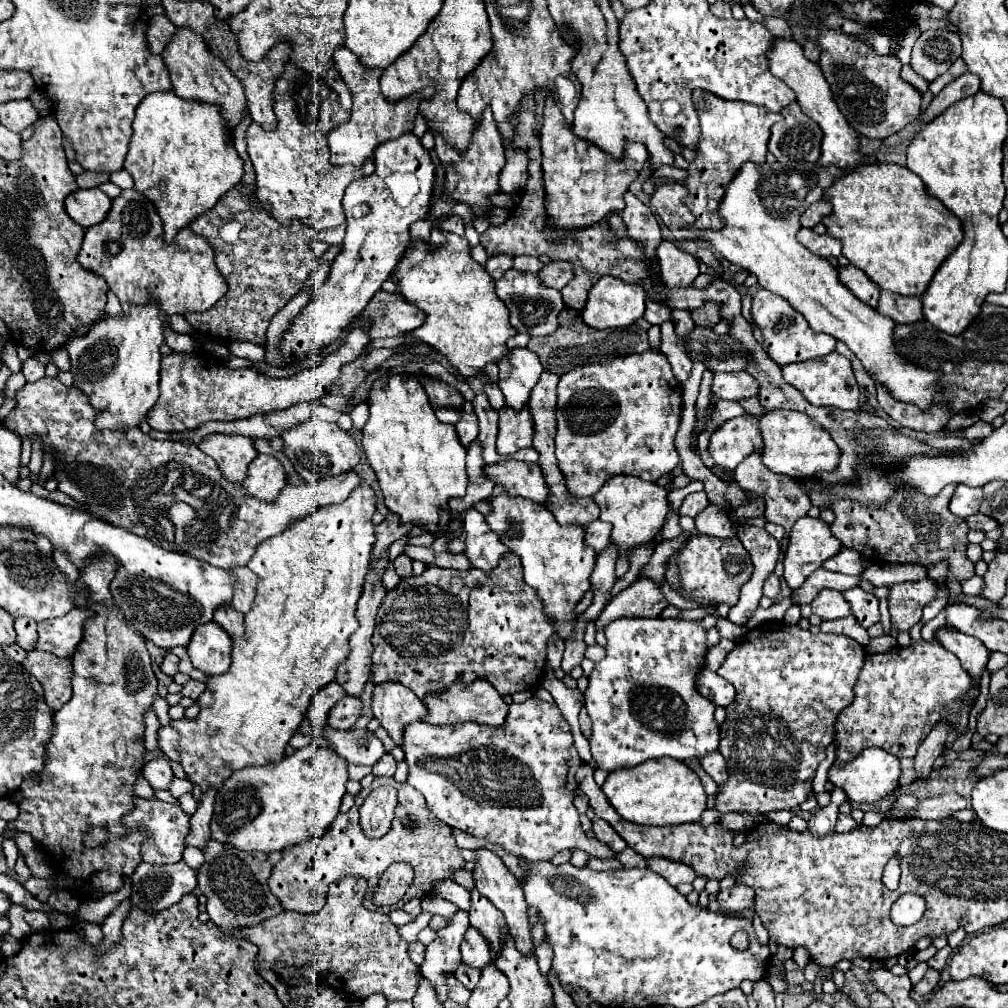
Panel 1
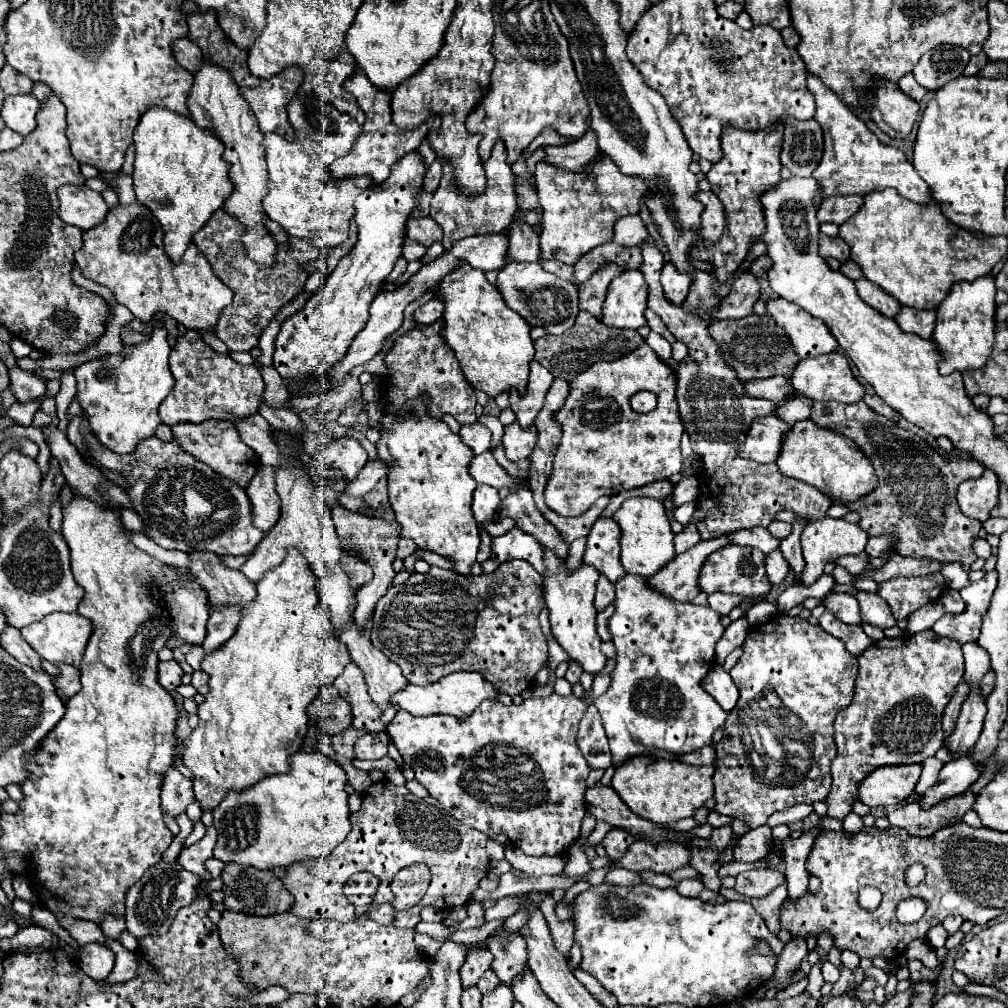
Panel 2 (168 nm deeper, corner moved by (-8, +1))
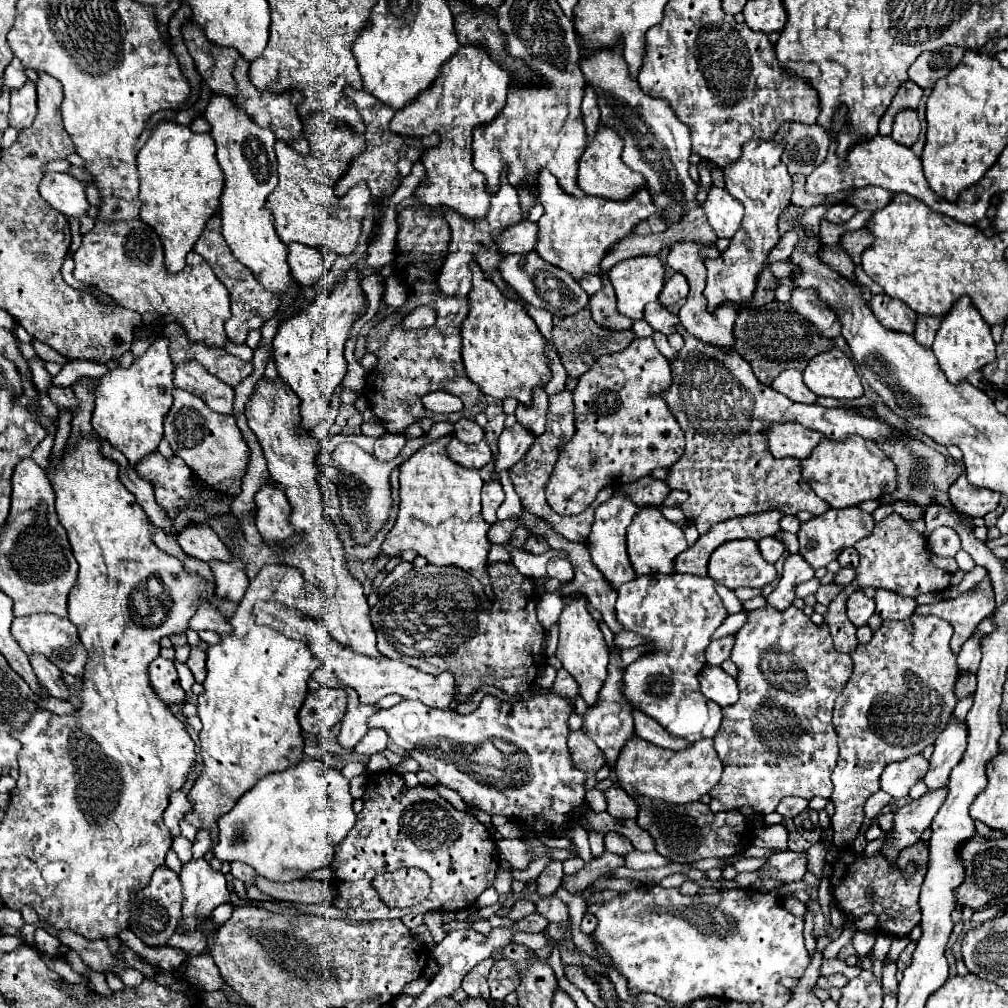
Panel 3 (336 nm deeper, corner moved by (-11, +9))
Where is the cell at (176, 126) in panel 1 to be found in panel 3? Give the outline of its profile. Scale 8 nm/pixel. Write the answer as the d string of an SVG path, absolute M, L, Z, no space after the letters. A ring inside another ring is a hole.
M159 122L153 130L153 136L137 154L137 168L141 178L139 200L143 202L139 216L147 226L151 226L159 234L165 250L167 272L175 274L185 268L187 252L193 250L207 220L215 214L219 206L219 196L223 192L223 172L215 158L215 142L209 134L195 134L187 126L181 126L177 122Z

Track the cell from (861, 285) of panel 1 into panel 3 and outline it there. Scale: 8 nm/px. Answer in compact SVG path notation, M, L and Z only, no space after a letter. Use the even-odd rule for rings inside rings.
M873 296L869 308L873 310L873 314L877 316L877 320L893 332L905 332L905 334L913 334L915 332L915 320L917 314L907 308L907 304L903 304L901 300L889 298L889 296Z

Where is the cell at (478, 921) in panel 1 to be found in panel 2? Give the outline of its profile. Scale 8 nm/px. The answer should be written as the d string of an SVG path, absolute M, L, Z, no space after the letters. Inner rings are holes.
M504 924L498 926L488 938L488 950L494 954L492 970L502 982L512 982L514 976L518 976L520 970L526 968L528 954L526 954L526 942L516 932L504 932Z

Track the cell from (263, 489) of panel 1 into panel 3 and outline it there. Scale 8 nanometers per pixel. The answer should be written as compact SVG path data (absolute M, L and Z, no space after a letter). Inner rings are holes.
M267 482L255 494L255 504L257 504L255 526L267 544L281 542L293 534L293 526L289 522L291 504L287 502L287 496L281 488L275 488L273 484Z

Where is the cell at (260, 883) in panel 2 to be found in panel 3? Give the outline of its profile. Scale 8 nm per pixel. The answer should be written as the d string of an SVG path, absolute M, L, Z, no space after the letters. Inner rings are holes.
M233 862L233 864L231 864L231 874L233 874L237 880L241 880L243 884L253 884L255 878L257 878L255 870L253 870L249 864L243 864L243 862Z

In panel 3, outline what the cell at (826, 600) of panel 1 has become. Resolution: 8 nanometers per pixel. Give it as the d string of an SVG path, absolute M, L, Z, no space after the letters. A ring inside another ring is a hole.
M855 592L849 596L847 616L857 628L865 626L873 614L875 614L875 602L871 598L867 598L863 592Z

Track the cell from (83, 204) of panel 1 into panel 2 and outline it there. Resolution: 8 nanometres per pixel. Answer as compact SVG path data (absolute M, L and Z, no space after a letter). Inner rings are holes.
M62 186L60 196L60 218L80 230L90 230L106 220L108 204L100 192L88 186Z

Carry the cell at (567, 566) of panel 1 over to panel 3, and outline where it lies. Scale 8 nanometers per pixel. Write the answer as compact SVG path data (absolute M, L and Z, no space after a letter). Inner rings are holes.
M571 596L571 600L565 604L559 616L559 646L557 646L555 656L561 660L563 668L571 672L571 676L579 684L579 696L587 702L587 706L593 706L607 680L609 648L597 622L587 612L585 596Z

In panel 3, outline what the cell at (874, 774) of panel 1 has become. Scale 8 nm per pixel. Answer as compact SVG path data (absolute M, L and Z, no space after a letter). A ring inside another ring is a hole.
M921 754L889 764L881 776L881 790L885 790L897 800L905 798L911 786L927 774L927 768L929 768L929 762Z

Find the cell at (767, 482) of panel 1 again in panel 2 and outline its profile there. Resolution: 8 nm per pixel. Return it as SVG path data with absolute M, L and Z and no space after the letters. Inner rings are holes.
M796 516L796 522L792 524L792 532L790 536L786 536L784 540L780 540L780 550L784 554L784 558L788 560L790 568L796 572L796 578L800 576L802 568L804 568L804 558L802 558L802 548L800 548L800 534L804 530L804 526L808 524L808 518Z

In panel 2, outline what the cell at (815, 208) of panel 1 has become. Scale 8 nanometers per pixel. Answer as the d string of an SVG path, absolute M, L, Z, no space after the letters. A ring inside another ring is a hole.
M828 196L816 212L816 218L818 222L832 222L840 226L860 208L860 204L860 196Z

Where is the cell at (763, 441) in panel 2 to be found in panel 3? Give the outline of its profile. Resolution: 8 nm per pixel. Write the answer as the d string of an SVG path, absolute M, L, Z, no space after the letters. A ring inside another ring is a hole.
M775 424L775 428L767 432L769 452L775 458L795 456L805 460L807 456L811 456L813 448L819 444L821 438L821 432L803 428L801 424Z

